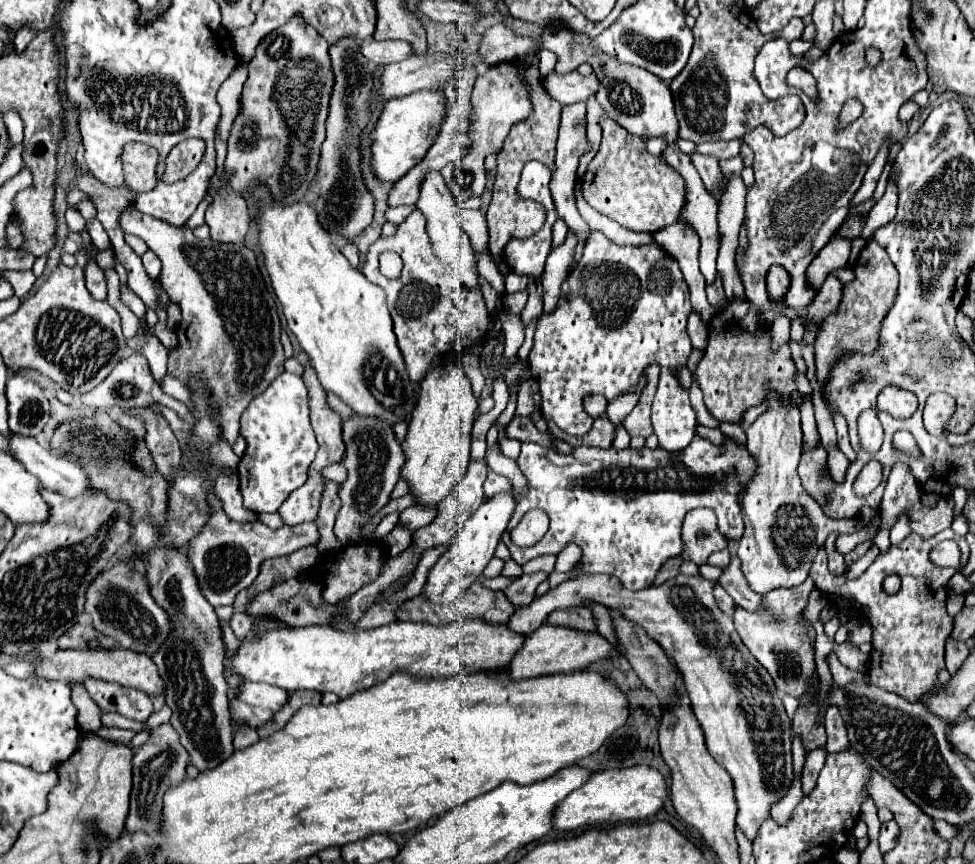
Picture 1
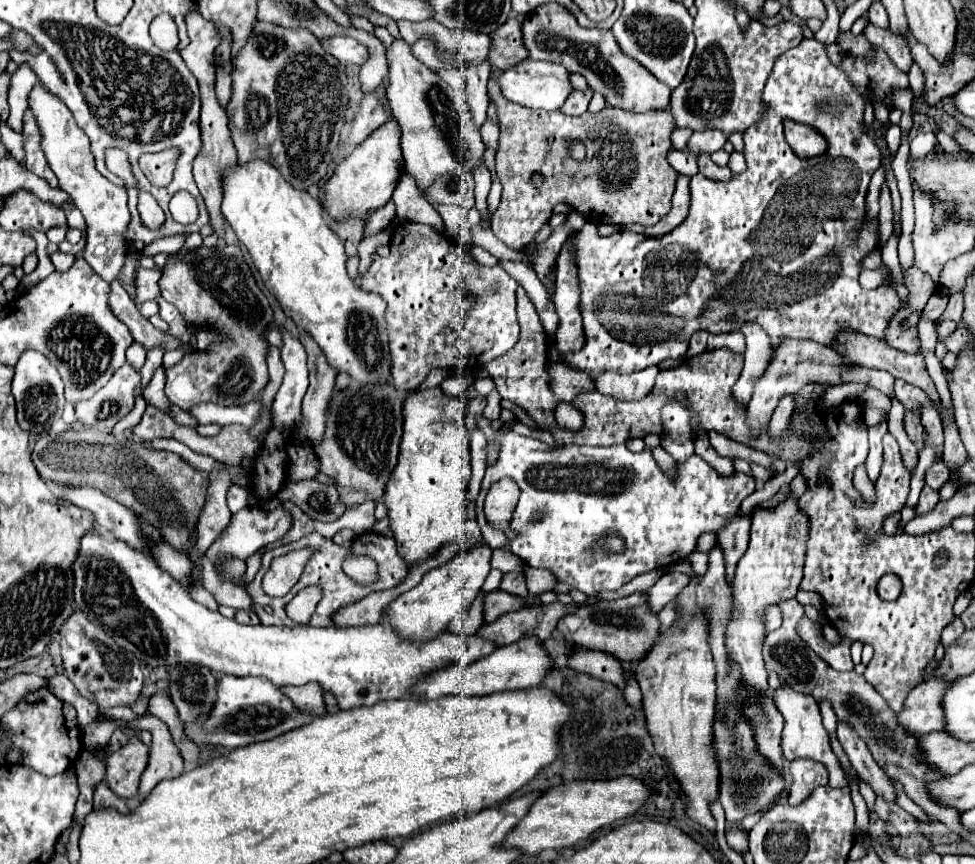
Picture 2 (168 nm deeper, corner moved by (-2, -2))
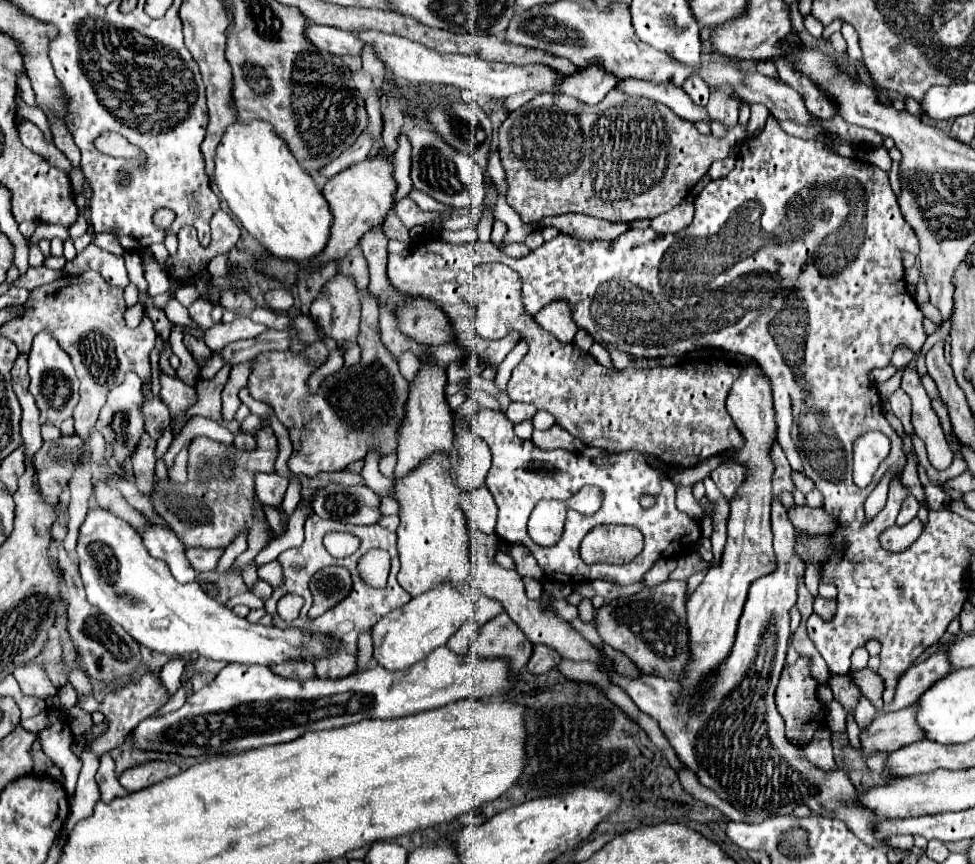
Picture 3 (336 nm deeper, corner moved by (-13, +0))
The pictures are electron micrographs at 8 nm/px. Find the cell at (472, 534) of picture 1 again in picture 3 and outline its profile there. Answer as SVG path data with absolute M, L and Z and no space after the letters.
M434 585L426 593L412 597L402 609L394 609L372 627L374 639L374 661L390 671L406 669L436 647L446 645L446 641L460 629L460 625L474 617L476 613L476 593L474 591L460 591L454 585Z

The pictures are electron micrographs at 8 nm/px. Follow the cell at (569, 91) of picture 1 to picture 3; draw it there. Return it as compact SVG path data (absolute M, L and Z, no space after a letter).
M362 31L358 37L364 43L372 43L378 59L394 71L398 79L408 79L414 83L450 83L460 89L476 91L486 97L512 97L524 91L536 93L560 93L560 85L564 75L558 69L550 69L550 65L510 65L510 63L492 63L482 61L478 57L468 55L442 55L428 49L422 43L414 43L410 39L398 35L386 35L378 31Z

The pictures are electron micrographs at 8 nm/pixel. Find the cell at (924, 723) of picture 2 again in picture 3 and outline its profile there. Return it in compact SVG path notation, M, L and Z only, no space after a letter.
M914 705L898 713L878 713L872 725L860 733L864 755L872 751L896 751L922 739L922 729L914 721Z

